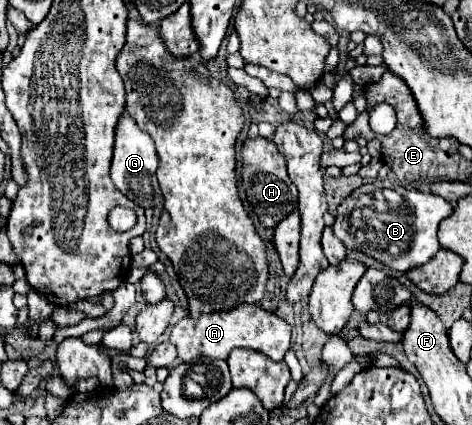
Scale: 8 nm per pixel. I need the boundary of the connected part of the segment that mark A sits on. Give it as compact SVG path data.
M238 305L230 311L202 313L198 319L194 319L190 315L182 317L170 329L168 341L176 345L178 357L186 363L196 357L226 359L234 347L250 347L254 351L268 355L274 361L280 361L280 359L284 359L284 355L290 347L290 329L292 327L282 317L278 317L270 311L264 311L260 305Z

